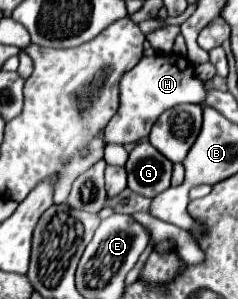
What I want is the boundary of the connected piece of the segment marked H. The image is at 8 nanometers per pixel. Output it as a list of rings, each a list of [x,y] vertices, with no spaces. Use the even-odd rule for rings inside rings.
[[[152,54],[144,56],[130,72],[120,80],[120,108],[116,116],[104,128],[106,144],[132,144],[148,138],[152,124],[158,116],[180,104],[200,104],[206,96],[204,84],[196,78],[192,64],[180,54]]]

